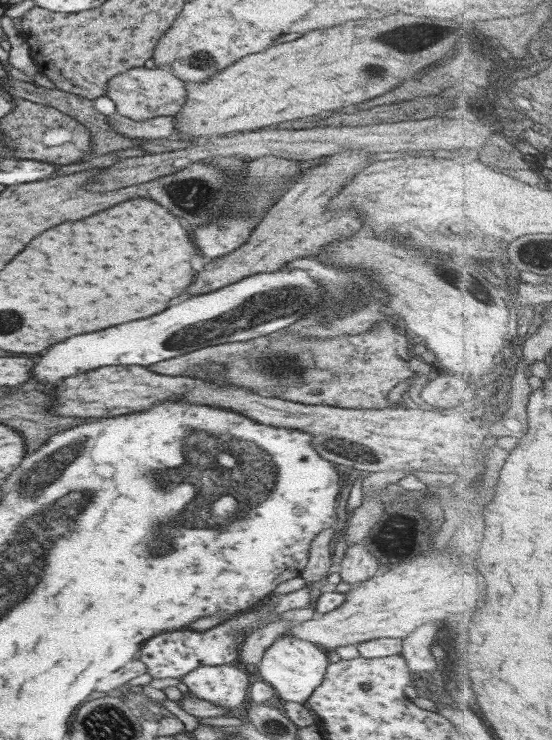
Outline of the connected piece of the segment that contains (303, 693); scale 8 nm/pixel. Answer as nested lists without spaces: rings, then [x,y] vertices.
[[[282,633],[263,650],[263,656],[261,656],[255,671],[263,682],[267,682],[275,690],[275,696],[283,702],[305,704],[307,697],[315,690],[315,686],[319,686],[319,682],[322,682],[328,663],[327,652],[322,648]]]

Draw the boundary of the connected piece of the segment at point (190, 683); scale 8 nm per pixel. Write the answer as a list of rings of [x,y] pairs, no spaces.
[[[236,663],[199,666],[182,677],[181,682],[187,686],[188,695],[227,708],[232,713],[244,708],[243,698],[250,685],[243,667]]]

